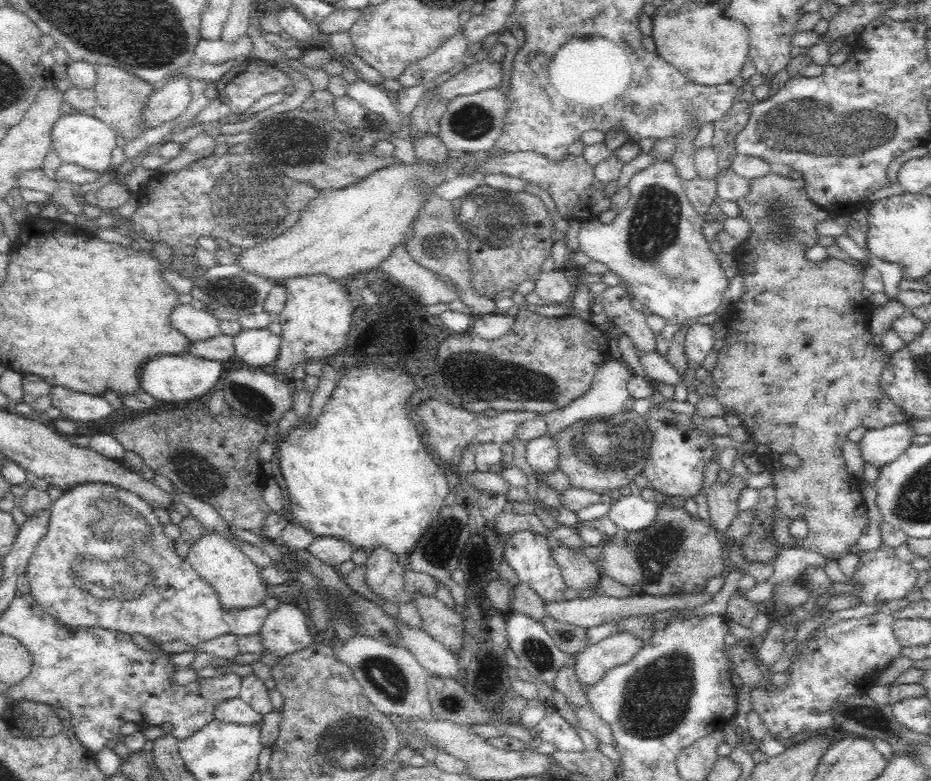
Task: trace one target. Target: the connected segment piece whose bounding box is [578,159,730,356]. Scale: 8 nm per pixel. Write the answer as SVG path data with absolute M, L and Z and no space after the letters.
M658 160L653 166L632 176L627 185L632 198L611 223L606 224L599 218L592 218L582 221L578 231L580 249L584 255L591 260L606 264L609 271L618 275L627 293L639 300L647 313L666 318L666 326L657 334L657 347L654 351L662 356L668 354L674 334L688 320L696 321L699 316L716 313L723 308L724 292L730 281L717 255L711 250L712 244L702 233L702 224L705 220L688 200L684 183L676 167L672 165L672 160Z

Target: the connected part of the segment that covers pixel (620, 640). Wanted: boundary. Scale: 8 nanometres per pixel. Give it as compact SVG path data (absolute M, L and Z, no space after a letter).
M631 633L613 634L576 653L575 676L584 688L599 682L611 669L629 662L645 642Z

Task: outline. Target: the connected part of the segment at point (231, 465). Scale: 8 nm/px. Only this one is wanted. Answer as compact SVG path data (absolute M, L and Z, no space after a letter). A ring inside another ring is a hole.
M197 400L192 403L160 405L155 410L147 411L142 415L118 423L110 434L120 442L125 450L132 450L132 452L139 454L143 458L143 462L156 475L168 478L180 492L211 504L230 526L243 528L255 532L258 536L263 536L264 520L267 515L271 514L270 508L262 496L268 475L264 473L263 469L258 472L258 466L262 466L258 446L266 441L264 439L266 438L264 424L239 413L232 412L226 416L221 413L212 414L208 406L201 403ZM254 470L260 474L260 476L256 474L260 488L256 488L252 484L254 482Z

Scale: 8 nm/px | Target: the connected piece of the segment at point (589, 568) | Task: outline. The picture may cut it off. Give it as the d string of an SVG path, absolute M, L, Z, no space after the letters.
M554 541L550 544L552 557L561 568L567 587L572 587L579 592L594 590L600 574L596 571L596 564L590 560L582 550L574 550Z

